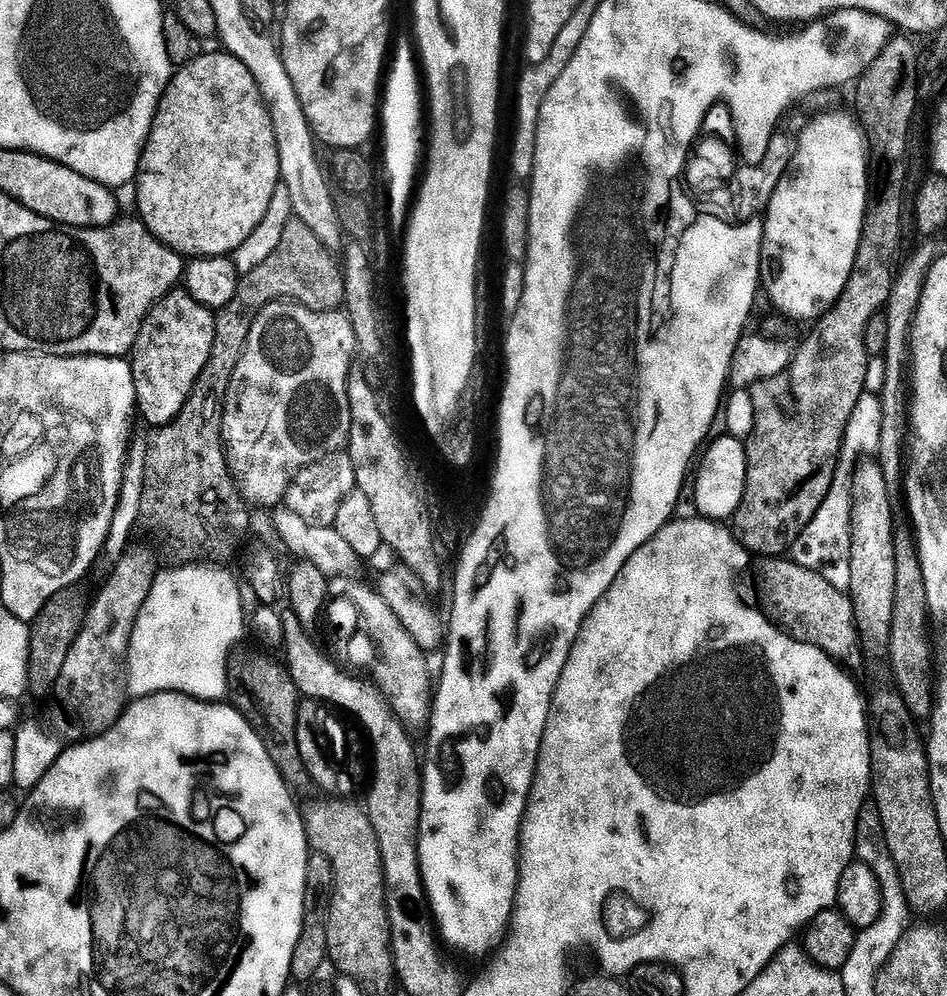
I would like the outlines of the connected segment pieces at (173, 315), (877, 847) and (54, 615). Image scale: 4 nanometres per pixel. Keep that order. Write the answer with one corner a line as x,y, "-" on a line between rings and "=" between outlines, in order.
173,290
165,294
149,310
142,322
141,332
130,353
130,363
136,387
136,407
139,415
144,415
148,426
168,424
186,406
190,394
196,387
198,378
210,362
210,350
214,350
214,330
216,329
216,312
202,306
187,290
=
865,806
860,809
860,813
858,814
855,859
874,870
876,877
880,880
880,888
884,894
884,908
880,911
878,922
874,922
874,926
863,929
864,933
868,936
868,942
876,944
876,946
870,946
870,948
880,948
880,956
876,958
876,962
872,966
873,974
878,976
881,968
884,967
884,963
887,962
892,953
893,947
900,939
901,933
907,927
908,921
906,922
906,920
908,914
910,914
910,907
908,900
904,896
904,887
900,881
900,875
894,866
892,856
889,854
888,847
886,846
886,834
882,826
882,818
874,806
=
80,586
64,588
54,598
50,598
35,620
31,621
27,689
31,695
44,696
53,691
62,674
62,666
66,663
66,654
70,654
78,634
84,629
84,619
88,616
89,607
89,597
84,597

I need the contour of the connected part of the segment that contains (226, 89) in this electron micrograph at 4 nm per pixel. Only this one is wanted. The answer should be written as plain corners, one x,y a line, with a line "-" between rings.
225,50
208,52
197,60
192,60
184,69
177,71
164,91
164,97
156,111
148,141
144,144
144,153
141,156
140,171
134,181
136,188
136,204
140,207
139,219
145,227
166,247
179,253
184,258
199,258
202,256
228,256
242,246
254,233
255,228
270,207
270,200
274,196
275,187
282,181
280,175
280,160
278,142
275,140
274,122
259,90
254,75
238,60
236,56

